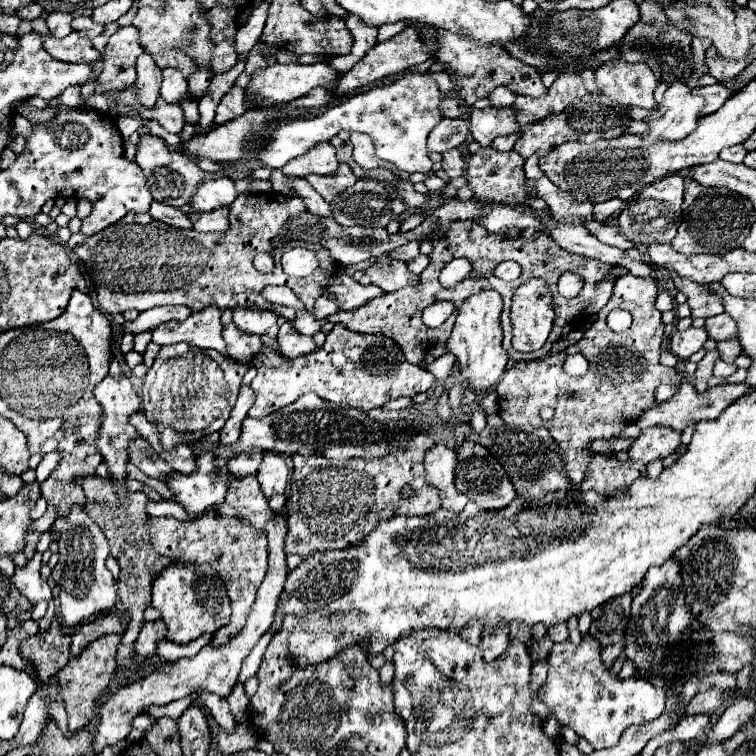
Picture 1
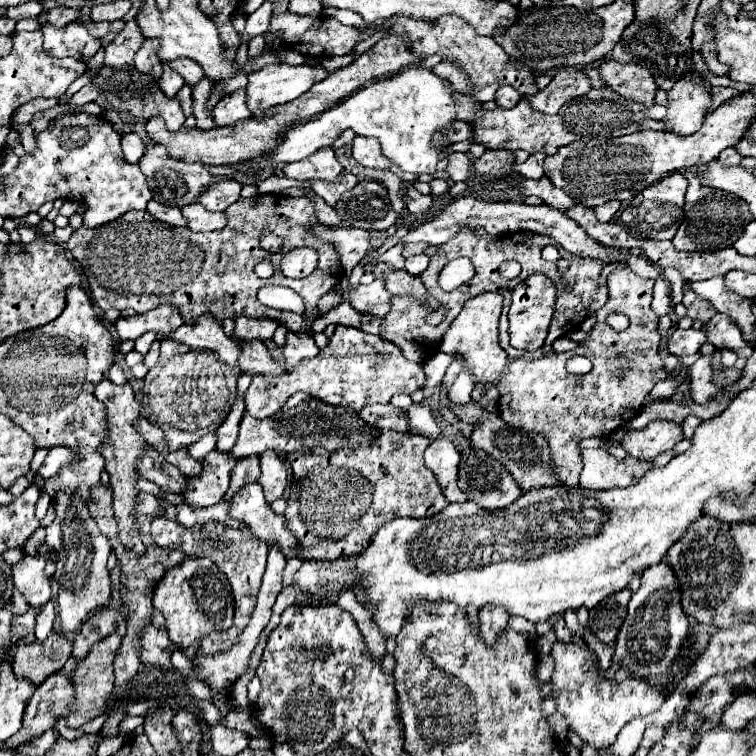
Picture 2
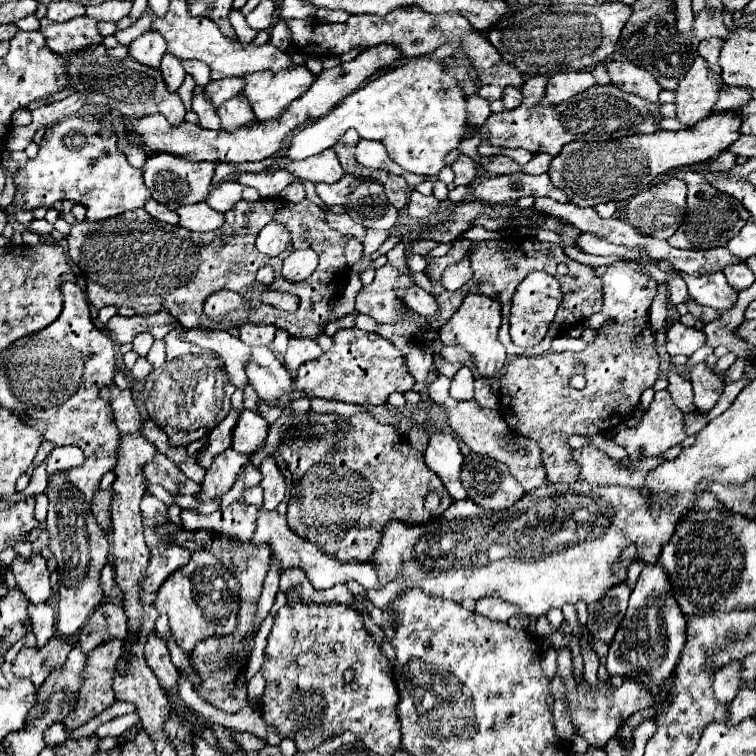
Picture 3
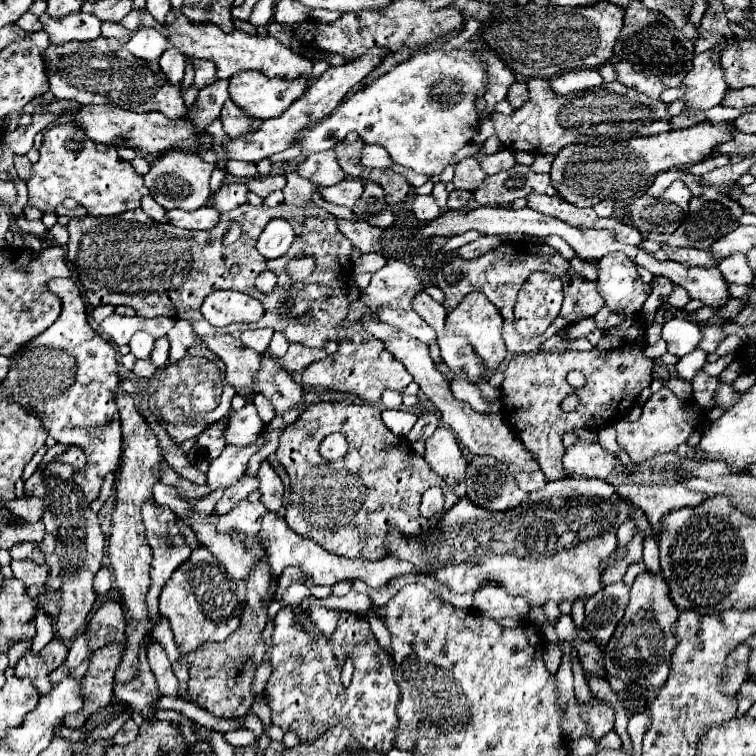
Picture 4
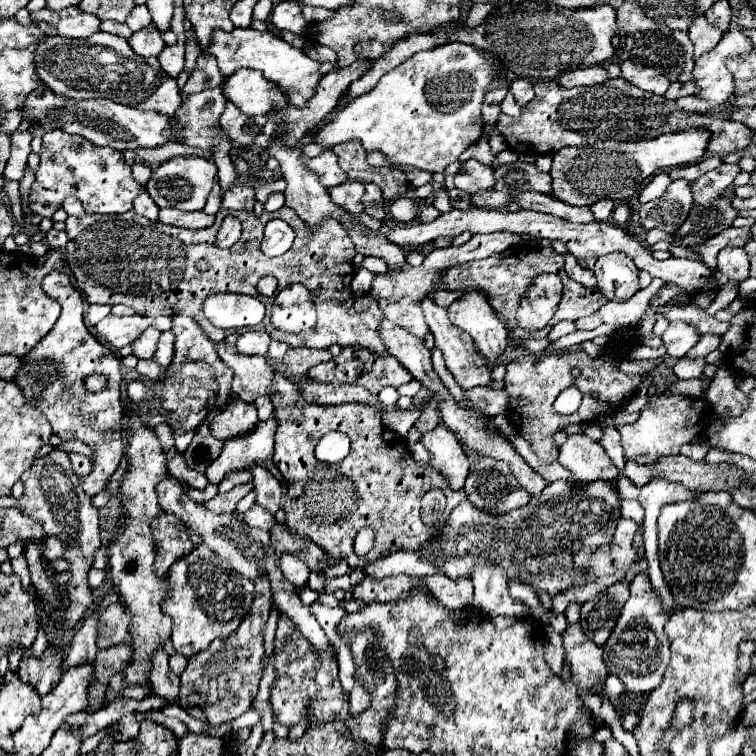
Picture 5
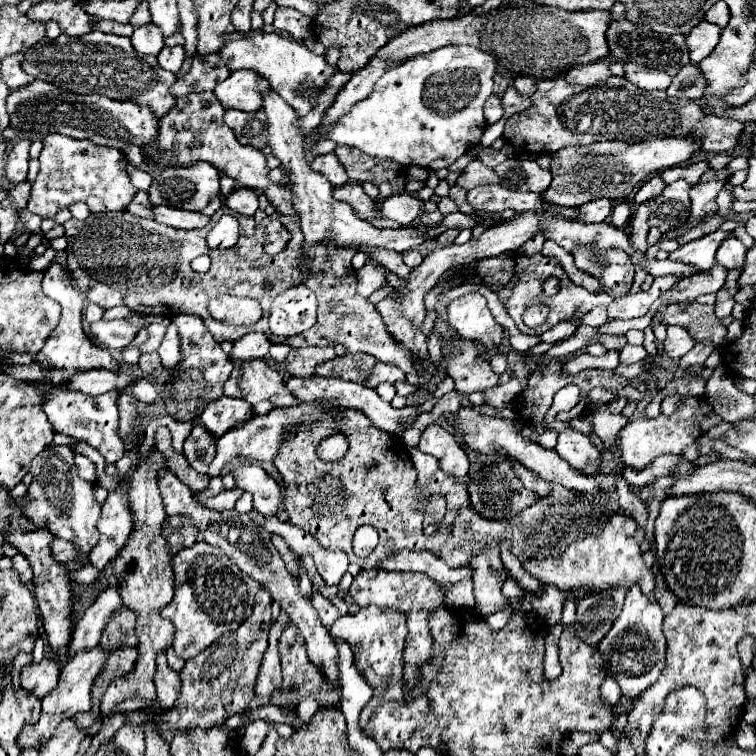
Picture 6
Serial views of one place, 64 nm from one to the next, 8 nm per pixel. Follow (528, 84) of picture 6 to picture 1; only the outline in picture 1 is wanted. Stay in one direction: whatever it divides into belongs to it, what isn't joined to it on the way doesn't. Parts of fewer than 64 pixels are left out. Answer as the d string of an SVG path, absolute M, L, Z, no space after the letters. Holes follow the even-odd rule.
M496 88L496 92L492 92L492 96L488 98L490 104L494 108L506 108L506 106L512 106L514 100L516 100L516 94L508 88Z

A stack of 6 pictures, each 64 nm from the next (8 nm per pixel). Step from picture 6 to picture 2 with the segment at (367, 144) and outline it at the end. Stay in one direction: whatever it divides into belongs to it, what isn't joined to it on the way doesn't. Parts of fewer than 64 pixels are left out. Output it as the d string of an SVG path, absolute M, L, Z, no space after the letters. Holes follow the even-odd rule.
M422 62L408 64L394 76L380 78L344 98L340 104L320 114L314 120L300 122L284 134L284 140L272 152L272 160L278 164L298 162L320 148L328 148L346 130L352 128L360 136L376 138L382 146L382 154L398 164L404 172L434 174L444 148L432 144L432 136L456 120L456 102L446 78L424 68Z

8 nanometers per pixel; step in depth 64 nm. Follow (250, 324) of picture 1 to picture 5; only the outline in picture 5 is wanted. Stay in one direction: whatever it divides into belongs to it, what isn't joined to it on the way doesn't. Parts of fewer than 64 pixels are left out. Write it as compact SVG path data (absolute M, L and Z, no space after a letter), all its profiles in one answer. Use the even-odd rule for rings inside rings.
M244 332L236 342L236 350L240 354L248 354L248 356L266 354L268 344L270 344L268 332Z

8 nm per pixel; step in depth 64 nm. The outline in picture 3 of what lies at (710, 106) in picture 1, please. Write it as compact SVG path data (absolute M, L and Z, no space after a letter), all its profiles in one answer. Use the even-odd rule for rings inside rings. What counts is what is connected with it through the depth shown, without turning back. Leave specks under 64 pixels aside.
M724 86L714 110L738 110L738 108L746 106L750 100L752 100L752 90Z

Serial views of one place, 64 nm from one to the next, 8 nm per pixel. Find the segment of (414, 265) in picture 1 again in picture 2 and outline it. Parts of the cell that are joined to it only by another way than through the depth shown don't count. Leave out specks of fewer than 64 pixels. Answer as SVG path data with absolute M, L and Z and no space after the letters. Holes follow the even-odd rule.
M420 254L420 256L412 256L406 260L406 270L410 274L422 274L428 266L428 256L426 254Z

